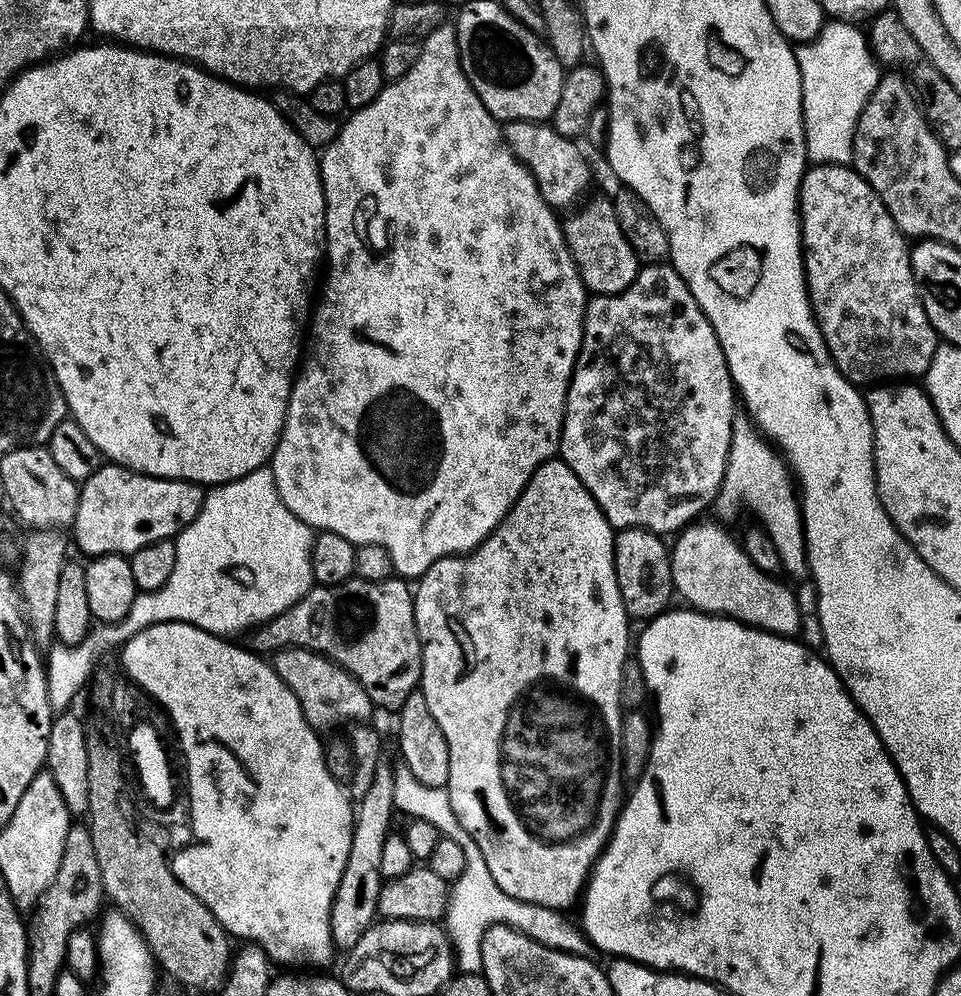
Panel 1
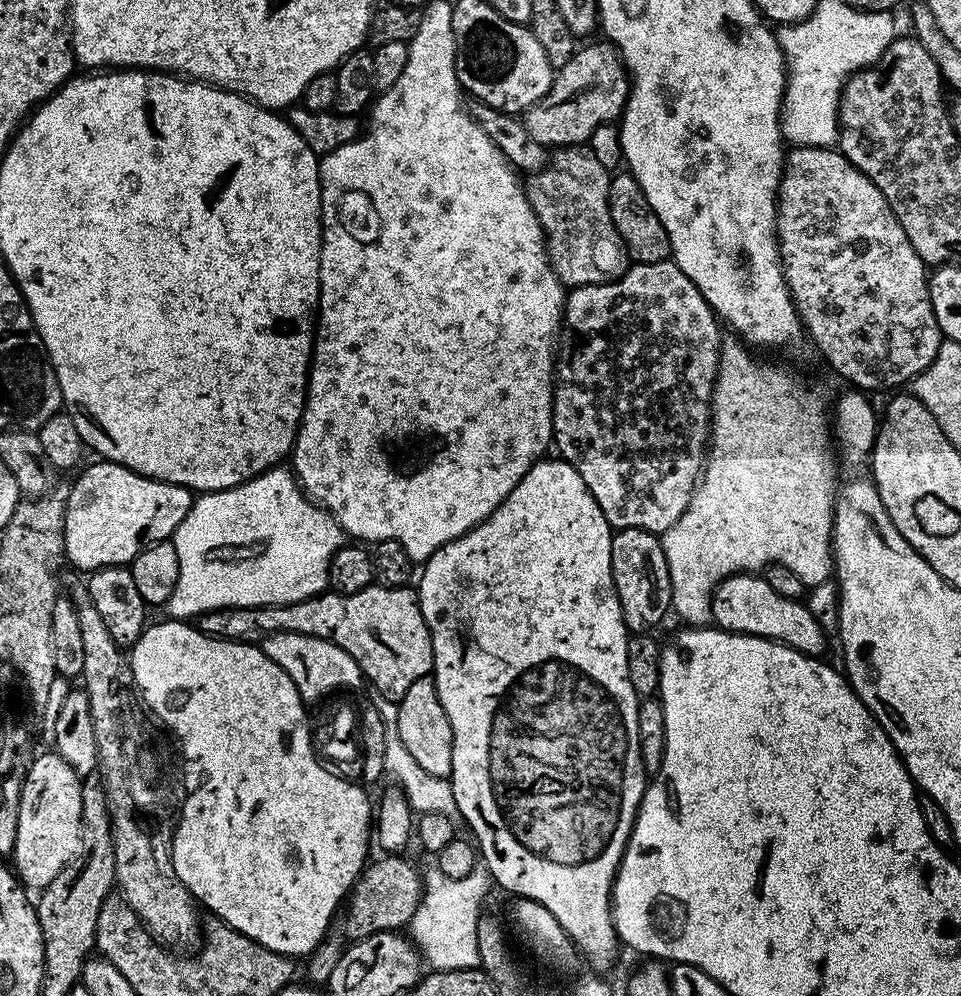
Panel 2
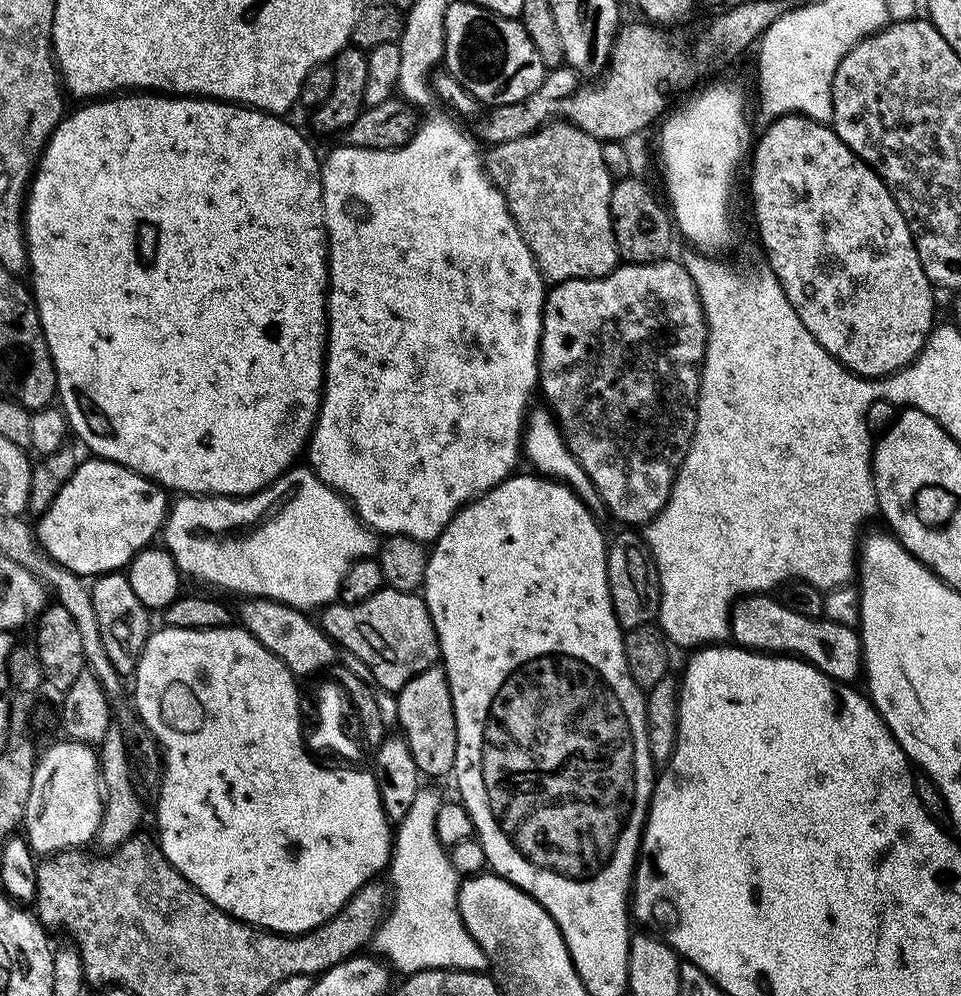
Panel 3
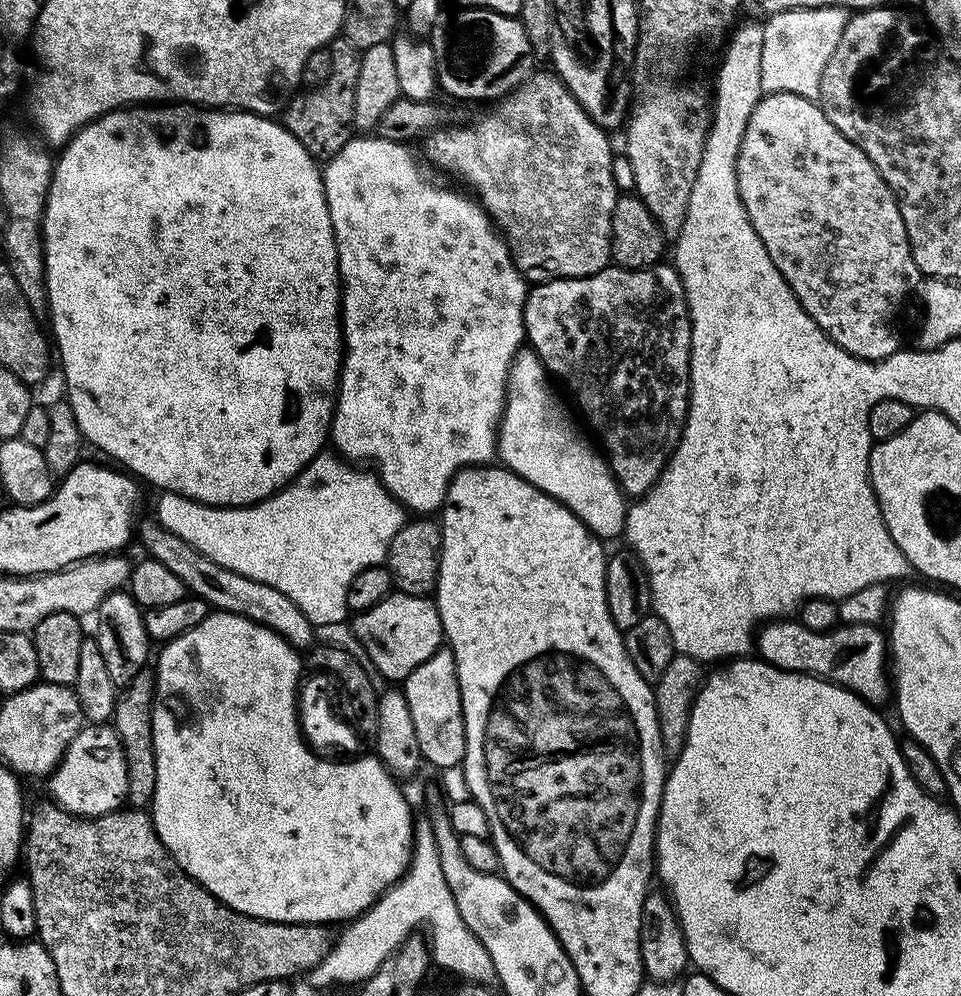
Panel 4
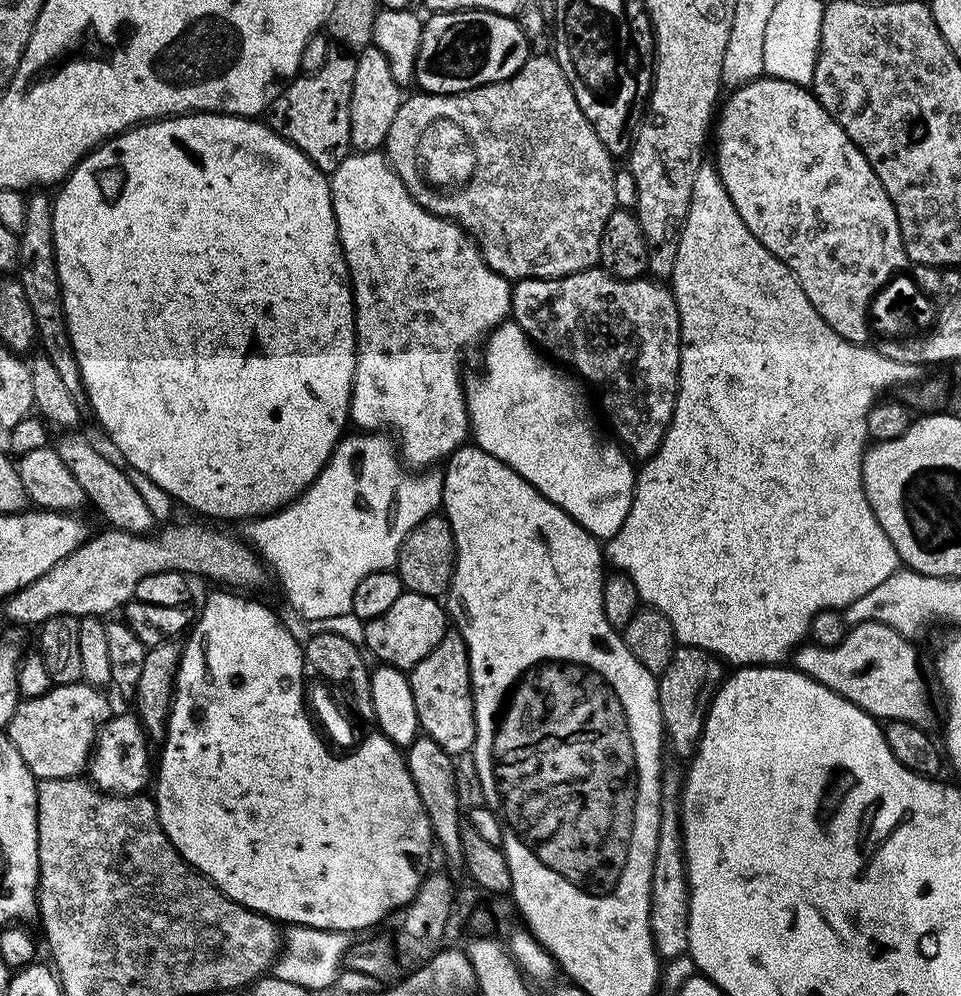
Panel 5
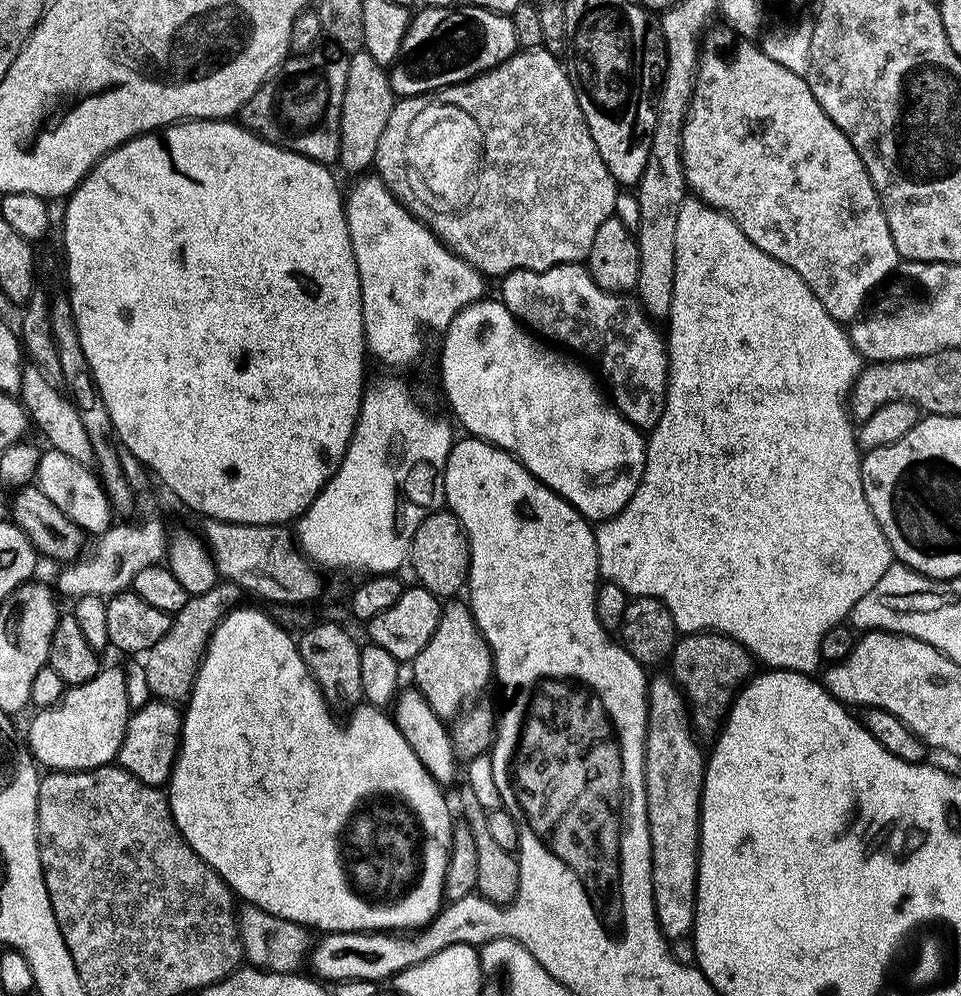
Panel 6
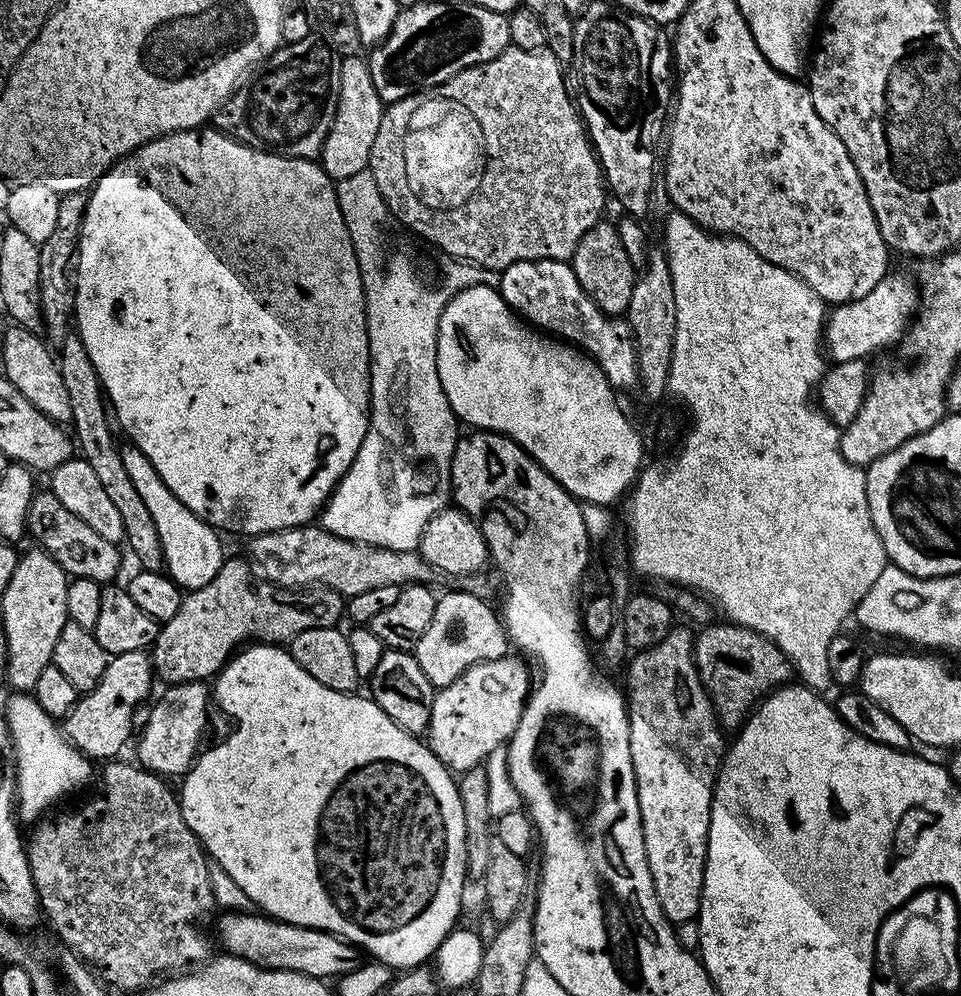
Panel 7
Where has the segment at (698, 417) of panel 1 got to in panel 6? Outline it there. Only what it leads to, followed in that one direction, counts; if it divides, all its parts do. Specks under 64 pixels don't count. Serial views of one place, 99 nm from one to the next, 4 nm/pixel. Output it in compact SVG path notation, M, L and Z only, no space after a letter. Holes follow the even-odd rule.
M560 264L556 268L541 272L518 270L508 273L499 284L499 299L503 300L505 306L525 328L537 337L583 358L597 373L600 371L604 375L611 403L617 412L621 412L635 428L651 430L656 425L666 406L668 346L665 333L656 329L657 321L644 311L635 295L602 290L588 273L587 267L580 264Z

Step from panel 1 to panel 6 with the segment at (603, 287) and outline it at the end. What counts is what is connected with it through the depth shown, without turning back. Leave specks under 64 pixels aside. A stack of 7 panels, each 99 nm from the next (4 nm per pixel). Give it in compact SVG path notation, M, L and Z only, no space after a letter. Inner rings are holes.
M541 46L538 48L525 48L518 50L506 62L502 62L498 66L494 66L489 72L478 74L474 78L470 78L461 84L451 84L448 88L439 88L436 91L444 100L450 100L462 108L466 108L478 122L478 126L482 128L482 148L484 148L484 176L478 188L476 198L468 204L468 208L462 208L460 212L454 214L454 220L450 224L432 225L432 212L424 212L424 208L416 208L416 199L418 194L408 194L408 174L404 172L404 164L402 164L402 146L404 146L404 136L408 130L410 120L416 120L416 112L424 106L424 100L421 96L406 96L397 99L396 105L390 110L390 118L386 121L386 126L382 129L382 138L378 138L378 150L376 151L376 163L374 165L375 175L380 177L380 181L396 195L397 200L404 205L404 209L412 213L423 222L434 235L447 246L456 256L462 257L471 268L476 268L485 277L503 278L510 272L518 270L534 270L541 272L542 270L550 270L556 268L560 264L580 264L587 261L588 251L594 242L594 234L598 234L598 226L602 226L602 222L606 222L606 218L614 215L614 202L618 185L615 178L610 174L610 170L606 170L606 162L602 162L602 154L598 154L598 146L594 142L594 138L590 134L590 126L586 126L586 118L582 114L582 110L578 106L578 98L574 94L574 86L568 77L568 69L563 63L558 61L557 53L549 52L547 48Z

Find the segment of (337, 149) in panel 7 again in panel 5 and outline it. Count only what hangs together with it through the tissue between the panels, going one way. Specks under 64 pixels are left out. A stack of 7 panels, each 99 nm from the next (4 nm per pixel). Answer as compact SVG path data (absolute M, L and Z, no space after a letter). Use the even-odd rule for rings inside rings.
M375 46L361 48L355 53L355 58L354 90L350 90L350 142L355 151L375 152L383 149L390 134L394 114L398 114L402 99L402 86L394 82L390 62L386 62L386 54L382 54L382 50Z

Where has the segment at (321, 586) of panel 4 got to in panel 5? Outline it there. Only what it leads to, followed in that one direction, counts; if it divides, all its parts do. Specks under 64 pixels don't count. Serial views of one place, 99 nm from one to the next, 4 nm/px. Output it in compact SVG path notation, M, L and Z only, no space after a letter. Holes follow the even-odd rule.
M380 432L356 435L360 436L348 434L337 442L331 458L304 495L274 513L253 519L247 525L247 539L251 547L265 565L270 566L274 580L276 576L277 582L284 587L293 610L305 621L351 613L358 582L362 582L366 574L395 569L406 534L410 534L418 522L433 515L444 502L443 471L409 470L402 463L391 435Z

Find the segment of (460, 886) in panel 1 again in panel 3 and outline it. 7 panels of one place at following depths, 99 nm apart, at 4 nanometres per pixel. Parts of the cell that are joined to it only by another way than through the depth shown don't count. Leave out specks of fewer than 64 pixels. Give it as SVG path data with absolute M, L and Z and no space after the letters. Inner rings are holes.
M418 802L410 806L410 814L406 814L406 818L399 821L395 829L390 861L390 873L392 872L390 888L394 895L391 897L387 916L373 936L372 947L375 948L373 951L386 958L387 963L395 971L397 968L398 971L404 972L403 974L421 972L424 968L457 968L467 972L484 972L489 967L488 955L466 930L456 905L461 877L450 862L448 849L442 842L438 842L438 834L434 830L436 804L424 803Z

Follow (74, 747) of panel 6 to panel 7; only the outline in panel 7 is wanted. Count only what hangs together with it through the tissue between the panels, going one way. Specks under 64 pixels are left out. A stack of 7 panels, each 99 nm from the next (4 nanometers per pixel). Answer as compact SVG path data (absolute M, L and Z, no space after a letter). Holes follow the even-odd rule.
M147 651L118 654L111 657L106 666L106 674L94 686L94 690L83 693L80 701L73 703L68 709L68 715L63 717L62 731L73 746L89 758L100 762L121 755L128 735L134 732L132 715L134 710L149 699L148 691L154 681L152 657Z

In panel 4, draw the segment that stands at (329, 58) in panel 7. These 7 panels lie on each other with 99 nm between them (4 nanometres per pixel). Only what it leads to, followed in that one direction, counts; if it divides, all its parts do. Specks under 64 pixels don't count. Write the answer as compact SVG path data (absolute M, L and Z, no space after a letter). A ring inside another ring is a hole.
M337 38L330 45L332 54L332 73L320 88L308 88L305 96L296 94L283 105L282 123L311 156L331 158L346 146L354 136L354 86L358 86L358 70L361 49L343 38Z

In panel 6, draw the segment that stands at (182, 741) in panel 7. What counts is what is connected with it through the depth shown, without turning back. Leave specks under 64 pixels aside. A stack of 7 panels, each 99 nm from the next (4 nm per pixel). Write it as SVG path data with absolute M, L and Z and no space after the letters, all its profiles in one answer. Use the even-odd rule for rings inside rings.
M153 698L146 706L142 706L142 710L129 715L118 763L127 772L134 774L134 778L147 784L164 786L172 777L172 767L176 761L178 737L182 723L181 713L178 708L176 712L176 708L175 703Z

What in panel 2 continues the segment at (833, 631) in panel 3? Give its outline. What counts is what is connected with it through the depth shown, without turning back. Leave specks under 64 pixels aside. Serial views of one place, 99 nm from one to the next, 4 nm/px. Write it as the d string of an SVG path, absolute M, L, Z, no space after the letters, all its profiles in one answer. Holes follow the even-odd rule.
M737 574L724 579L712 593L712 620L715 627L726 632L777 640L807 656L819 657L826 639L824 629L814 614L810 614L807 603L782 598L782 594L777 594L760 574Z

